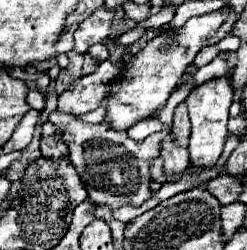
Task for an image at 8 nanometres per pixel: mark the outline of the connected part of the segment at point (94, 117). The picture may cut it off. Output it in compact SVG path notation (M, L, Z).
M107 95L103 99L103 102L101 103L99 108L85 115L78 116L78 118L84 122L99 124L105 120L106 111L107 111Z

